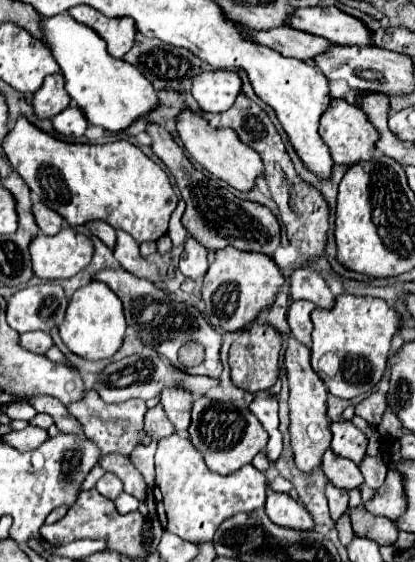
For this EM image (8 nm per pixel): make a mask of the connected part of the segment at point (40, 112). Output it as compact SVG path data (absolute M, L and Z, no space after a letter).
M55 73L45 77L43 85L33 93L33 111L37 119L53 119L57 113L69 107L71 97L67 97L63 83L63 75Z

